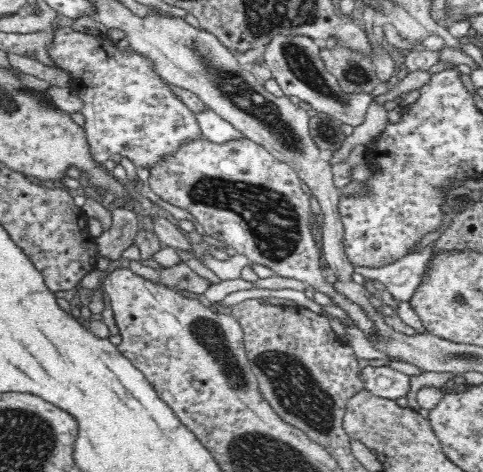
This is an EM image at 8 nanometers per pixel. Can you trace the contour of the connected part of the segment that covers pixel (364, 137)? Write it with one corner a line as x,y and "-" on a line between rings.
372,101
370,106
367,108
363,124
353,128
353,134
348,136
346,138
346,144
344,144
336,154
333,154
330,163
334,164
346,159
354,145
363,144
368,146
373,143
373,141
378,138
384,130
386,130
388,124
387,111
383,106

